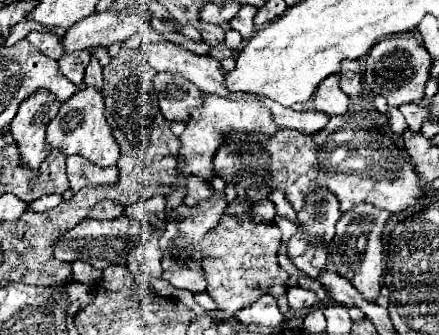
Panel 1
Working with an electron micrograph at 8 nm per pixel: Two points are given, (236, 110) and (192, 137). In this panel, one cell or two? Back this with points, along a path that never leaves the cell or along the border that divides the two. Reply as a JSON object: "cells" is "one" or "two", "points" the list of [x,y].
{"cells":"one","points":[[209,127]]}

